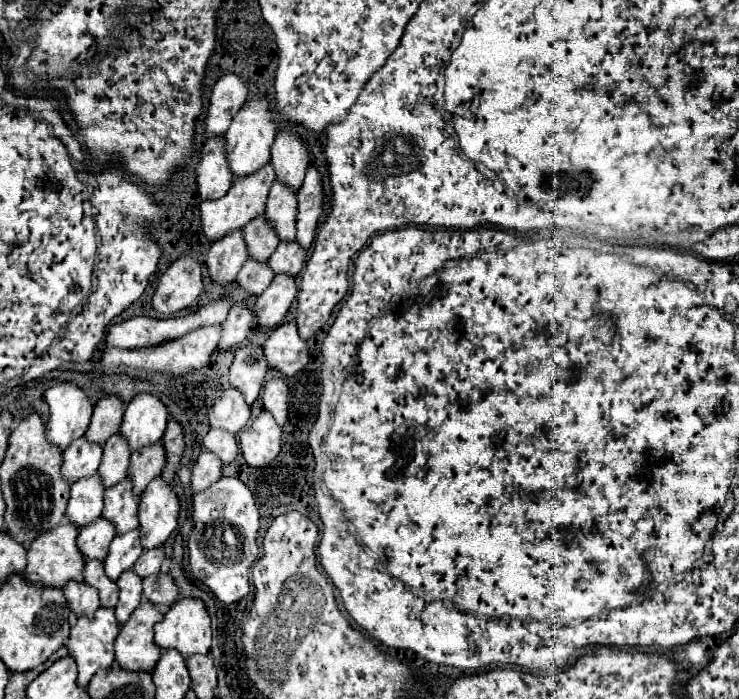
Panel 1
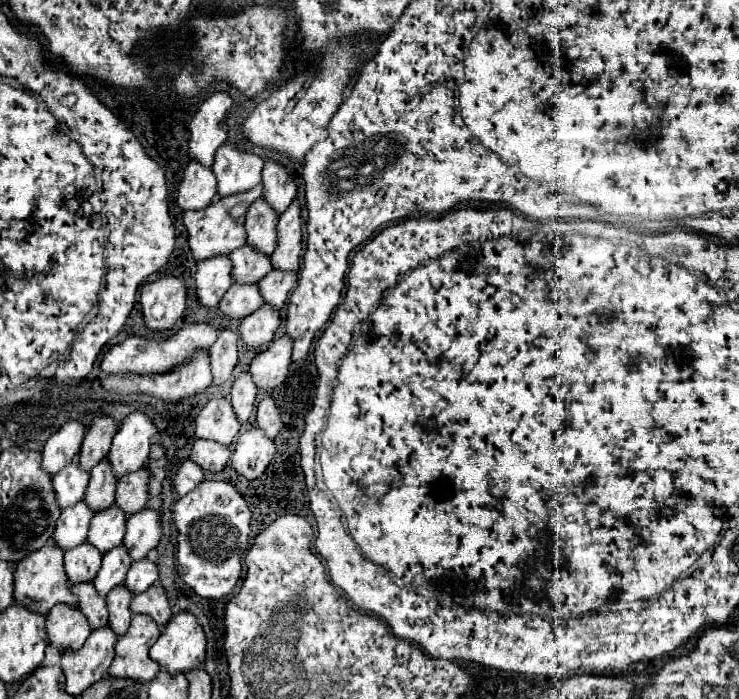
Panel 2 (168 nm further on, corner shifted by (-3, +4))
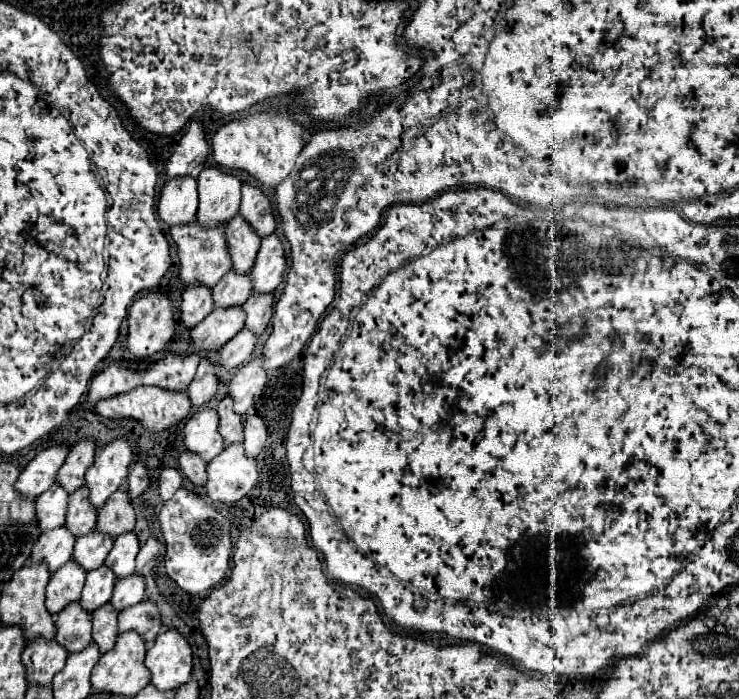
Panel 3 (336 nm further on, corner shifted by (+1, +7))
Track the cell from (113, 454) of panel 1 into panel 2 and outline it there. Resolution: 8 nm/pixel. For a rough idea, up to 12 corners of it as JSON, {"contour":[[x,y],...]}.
{"contour":[[101,460],[89,478],[83,502],[103,512],[115,502],[115,474]]}

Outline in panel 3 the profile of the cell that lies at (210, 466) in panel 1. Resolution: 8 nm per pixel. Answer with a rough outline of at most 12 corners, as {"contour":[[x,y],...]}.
{"contour":[[167,467],[159,475],[161,499],[167,501],[183,485],[179,469]]}

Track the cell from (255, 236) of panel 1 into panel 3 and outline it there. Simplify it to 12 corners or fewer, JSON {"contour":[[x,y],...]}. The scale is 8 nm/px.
{"contour":[[223,275],[213,289],[219,307],[243,305],[253,293],[251,275]]}

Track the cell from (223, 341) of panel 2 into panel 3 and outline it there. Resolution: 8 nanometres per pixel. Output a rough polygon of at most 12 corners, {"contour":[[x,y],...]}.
{"contour":[[201,359],[187,387],[193,407],[201,407],[217,393],[215,363]]}

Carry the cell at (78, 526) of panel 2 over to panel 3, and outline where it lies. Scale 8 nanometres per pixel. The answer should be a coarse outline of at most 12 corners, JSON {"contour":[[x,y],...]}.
{"contour":[[65,525],[35,543],[29,563],[55,571],[71,559],[75,535]]}

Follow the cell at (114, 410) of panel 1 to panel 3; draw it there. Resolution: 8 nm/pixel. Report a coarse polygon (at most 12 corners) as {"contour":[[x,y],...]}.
{"contour":[[91,437],[73,445],[55,481],[69,493],[95,461]]}

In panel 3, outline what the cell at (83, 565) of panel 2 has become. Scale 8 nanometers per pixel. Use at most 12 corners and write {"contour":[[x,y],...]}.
{"contour":[[67,561],[51,573],[47,609],[59,613],[81,597],[85,571]]}

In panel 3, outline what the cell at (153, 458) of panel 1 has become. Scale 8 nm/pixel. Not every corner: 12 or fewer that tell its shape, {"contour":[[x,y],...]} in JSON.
{"contour":[[125,489],[99,509],[97,529],[117,537],[135,527]]}

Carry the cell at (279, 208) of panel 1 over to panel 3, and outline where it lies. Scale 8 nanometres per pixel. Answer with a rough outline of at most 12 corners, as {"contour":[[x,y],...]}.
{"contour":[[243,217],[227,225],[233,269],[247,273],[255,265],[261,237]]}

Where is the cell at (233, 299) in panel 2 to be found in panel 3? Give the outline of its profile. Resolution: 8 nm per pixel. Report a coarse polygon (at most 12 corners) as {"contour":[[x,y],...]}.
{"contour":[[215,307],[195,329],[197,351],[219,351],[243,327],[243,307]]}

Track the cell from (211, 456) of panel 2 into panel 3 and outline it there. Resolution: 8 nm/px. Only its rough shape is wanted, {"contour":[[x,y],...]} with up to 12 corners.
{"contour":[[183,451],[181,473],[195,485],[207,481],[207,461],[197,453]]}

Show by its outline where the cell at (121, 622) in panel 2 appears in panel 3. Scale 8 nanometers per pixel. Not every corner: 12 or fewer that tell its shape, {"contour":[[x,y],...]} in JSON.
{"contour":[[111,603],[93,613],[93,641],[101,653],[117,641],[117,615]]}

